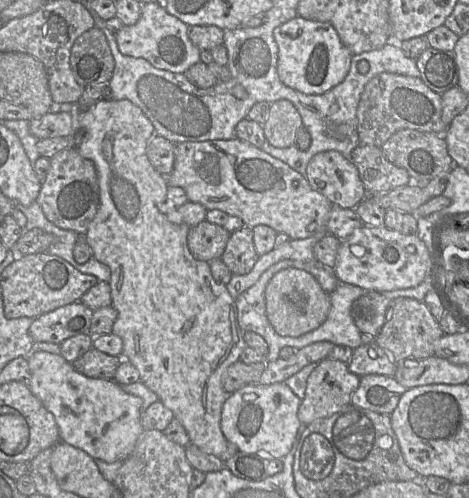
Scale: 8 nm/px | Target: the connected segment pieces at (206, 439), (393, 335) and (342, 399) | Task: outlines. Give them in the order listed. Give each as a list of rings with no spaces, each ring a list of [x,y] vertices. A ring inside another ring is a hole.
[[[111,99],[97,102],[86,110],[76,110],[75,114],[76,131],[82,132],[82,141],[76,149],[84,158],[93,162],[97,172],[100,193],[99,207],[89,225],[86,239],[96,260],[107,265],[110,269],[111,277],[108,283],[111,289],[111,306],[117,311],[117,319],[113,324],[112,333],[119,336],[123,341],[122,359],[129,361],[136,367],[140,375],[140,381],[153,391],[158,396],[158,399],[172,411],[174,417],[178,419],[186,430],[190,444],[195,445],[207,454],[212,454],[222,459],[223,454],[226,452],[228,441],[220,427],[221,412],[226,399],[230,395],[223,389],[222,377],[227,368],[239,360],[241,353],[246,347],[242,331],[237,324],[235,301],[230,296],[226,286],[214,280],[209,263],[195,259],[189,251],[187,236],[190,227],[183,221],[177,207],[167,197],[167,178],[154,169],[147,157],[147,145],[155,135],[155,129],[142,110],[130,100]]]
[[[399,297],[391,299],[385,323],[374,337],[374,341],[390,355],[395,363],[398,363],[405,359],[424,359],[434,355],[436,343],[443,335],[439,322],[423,301]]]
[[[329,357],[321,360],[307,380],[305,396],[298,410],[300,422],[309,425],[339,412],[351,403],[351,397],[359,384],[360,377],[349,370],[347,363]]]

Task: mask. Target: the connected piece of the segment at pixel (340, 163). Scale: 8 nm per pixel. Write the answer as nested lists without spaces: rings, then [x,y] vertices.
[[[335,150],[315,154],[307,165],[306,179],[313,190],[340,208],[355,210],[366,197],[358,169]]]

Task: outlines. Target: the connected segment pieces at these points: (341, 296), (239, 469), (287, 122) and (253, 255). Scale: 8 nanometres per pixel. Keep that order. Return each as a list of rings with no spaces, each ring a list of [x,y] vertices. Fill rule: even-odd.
[[[339,281],[336,288],[331,293],[329,293],[331,307],[330,307],[328,316],[326,320],[323,322],[323,324],[321,324],[315,330],[312,330],[298,337],[289,337],[289,336],[280,336],[280,337],[285,337],[285,339],[288,339],[287,346],[296,348],[298,350],[309,344],[319,342],[319,341],[329,341],[329,342],[334,343],[335,345],[348,346],[352,349],[359,347],[362,344],[362,333],[359,331],[359,329],[357,328],[352,318],[351,307],[352,307],[353,302],[357,298],[359,298],[364,292],[365,292],[364,289],[361,287]]]
[[[241,451],[228,458],[224,463],[225,467],[236,477],[254,482],[273,476],[283,469],[282,459]]]
[[[289,100],[271,103],[267,120],[262,126],[266,141],[276,148],[295,145],[297,133],[304,127],[297,108]]]
[[[244,226],[230,233],[221,260],[229,268],[232,275],[248,274],[258,258],[259,255],[253,243],[252,229]]]

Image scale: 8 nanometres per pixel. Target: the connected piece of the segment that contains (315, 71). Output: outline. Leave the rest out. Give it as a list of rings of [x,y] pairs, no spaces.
[[[296,16],[273,31],[278,46],[277,72],[283,84],[304,94],[323,94],[341,83],[348,74],[353,54],[328,22]]]

